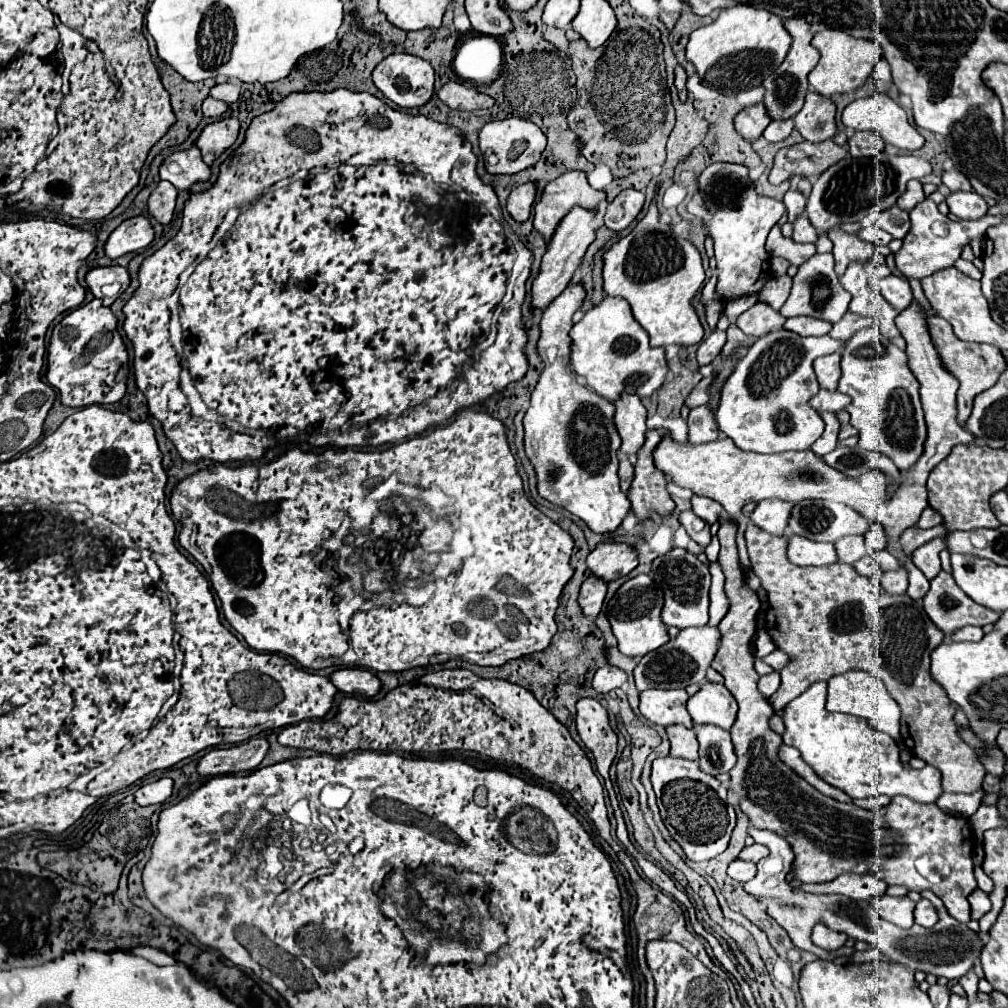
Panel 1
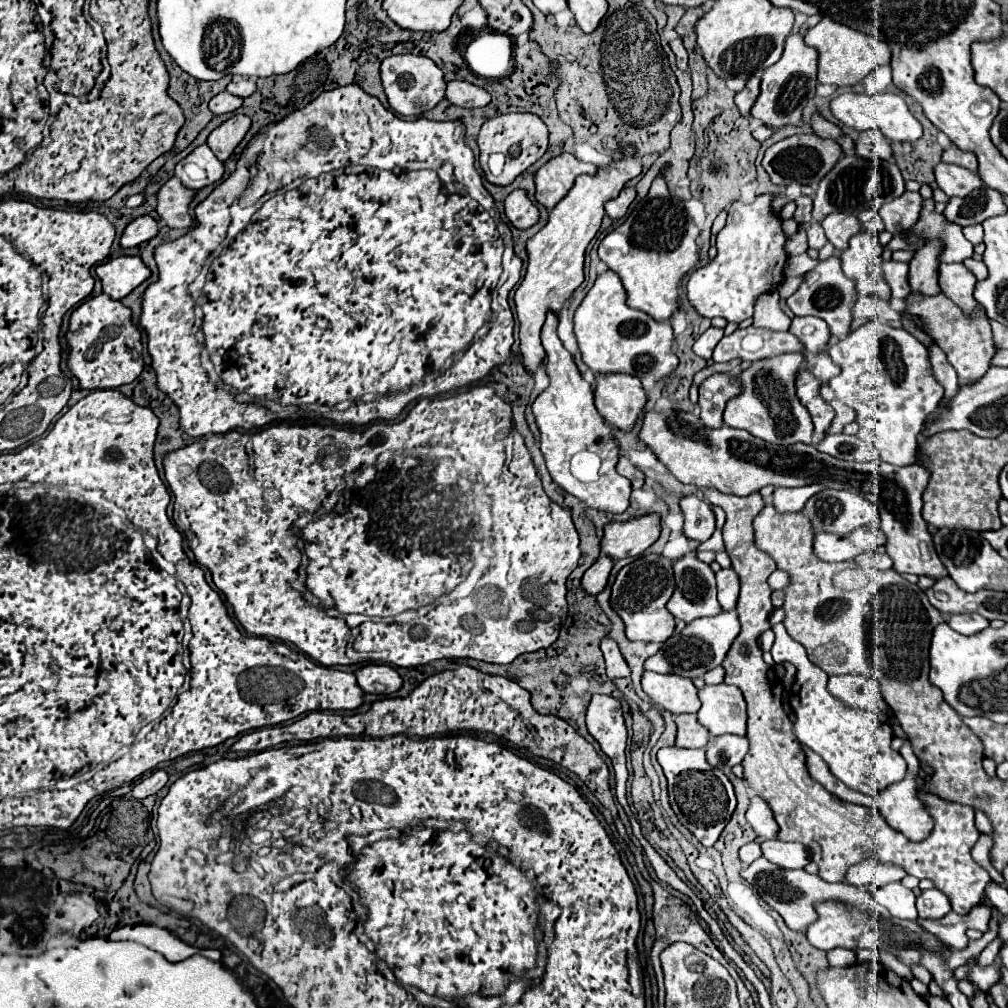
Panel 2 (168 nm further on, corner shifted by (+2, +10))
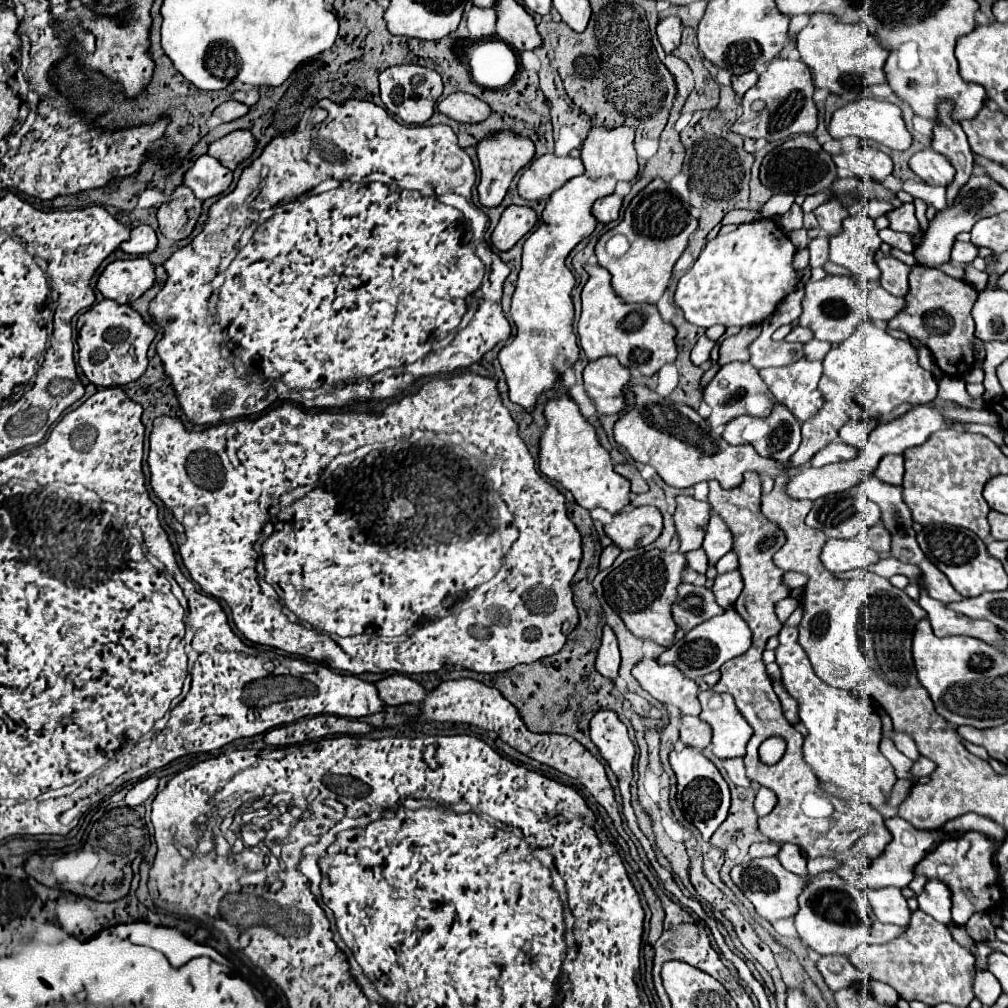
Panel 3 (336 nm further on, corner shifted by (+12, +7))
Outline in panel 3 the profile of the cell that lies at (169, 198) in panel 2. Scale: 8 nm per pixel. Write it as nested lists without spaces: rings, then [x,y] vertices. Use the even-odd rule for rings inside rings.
[[[178,187],[172,193],[172,199],[158,209],[158,223],[162,235],[166,235],[172,241],[186,239],[194,231],[200,213],[202,201],[196,199],[188,187]]]

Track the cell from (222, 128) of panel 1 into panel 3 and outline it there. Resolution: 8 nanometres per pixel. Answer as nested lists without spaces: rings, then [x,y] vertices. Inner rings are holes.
[[[246,129],[232,131],[226,137],[214,141],[208,149],[208,155],[218,159],[230,171],[234,171],[242,161],[246,161],[254,153],[256,145],[258,145],[258,141],[254,139],[254,135],[250,131],[246,131]]]

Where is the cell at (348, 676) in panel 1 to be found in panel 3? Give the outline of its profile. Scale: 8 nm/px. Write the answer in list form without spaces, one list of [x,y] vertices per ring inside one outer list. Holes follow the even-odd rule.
[[[388,675],[376,683],[380,699],[386,705],[404,705],[404,703],[422,703],[428,691],[414,679],[406,675]]]

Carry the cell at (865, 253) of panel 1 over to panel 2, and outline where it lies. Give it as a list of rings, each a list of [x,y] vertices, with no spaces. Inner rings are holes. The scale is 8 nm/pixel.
[[[836,212],[836,214],[828,214],[822,222],[822,228],[826,232],[828,242],[840,252],[842,248],[848,246],[848,240],[856,234],[862,232],[862,224],[856,216],[852,214],[844,214],[844,212]]]

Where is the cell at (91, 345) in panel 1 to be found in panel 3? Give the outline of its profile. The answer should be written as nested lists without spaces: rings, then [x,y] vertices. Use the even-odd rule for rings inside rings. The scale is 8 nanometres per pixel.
[[[104,299],[92,305],[78,319],[80,367],[90,383],[98,387],[114,387],[136,381],[148,367],[148,349],[156,337],[156,329],[142,319],[130,305]]]

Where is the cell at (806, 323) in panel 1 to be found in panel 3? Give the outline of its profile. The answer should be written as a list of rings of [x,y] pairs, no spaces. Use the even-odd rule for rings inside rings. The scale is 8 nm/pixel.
[[[794,327],[794,331],[786,337],[786,341],[800,341],[800,343],[806,343],[810,341],[814,335],[808,327]]]

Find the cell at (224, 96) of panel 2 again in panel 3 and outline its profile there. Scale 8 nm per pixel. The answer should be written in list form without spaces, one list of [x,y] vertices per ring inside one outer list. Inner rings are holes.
[[[226,101],[226,103],[222,103],[218,109],[216,109],[216,115],[222,119],[222,121],[234,121],[234,119],[240,119],[240,117],[244,117],[246,113],[250,111],[250,107],[248,105],[242,105],[242,103],[238,103],[238,101]]]

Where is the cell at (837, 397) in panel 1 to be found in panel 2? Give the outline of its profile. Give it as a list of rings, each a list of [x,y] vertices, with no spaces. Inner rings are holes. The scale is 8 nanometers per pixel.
[[[828,352],[810,354],[808,356],[808,362],[806,362],[806,370],[812,372],[820,380],[820,386],[828,384],[834,376],[840,374],[840,368],[832,362],[832,358],[828,356]]]

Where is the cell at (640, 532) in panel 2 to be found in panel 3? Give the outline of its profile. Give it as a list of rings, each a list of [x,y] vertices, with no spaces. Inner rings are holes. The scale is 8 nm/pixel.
[[[632,507],[614,515],[612,523],[604,529],[620,549],[644,547],[662,533],[662,513],[656,507]]]

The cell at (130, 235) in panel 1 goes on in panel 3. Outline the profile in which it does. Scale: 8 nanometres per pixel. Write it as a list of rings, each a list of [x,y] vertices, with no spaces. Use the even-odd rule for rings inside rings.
[[[140,225],[140,227],[132,229],[130,239],[124,241],[120,245],[120,249],[126,253],[132,253],[132,255],[148,255],[148,253],[156,251],[156,245],[158,245],[158,239],[156,239],[154,229],[150,225]]]

